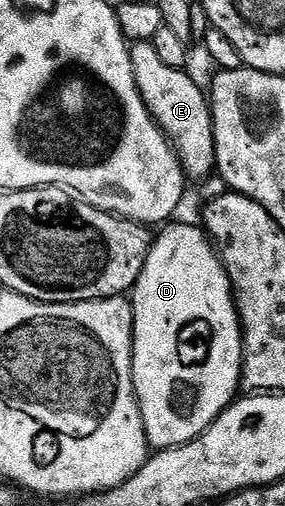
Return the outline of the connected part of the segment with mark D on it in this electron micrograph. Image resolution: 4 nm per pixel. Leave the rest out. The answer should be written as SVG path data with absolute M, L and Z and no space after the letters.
M172 222L161 236L157 235L152 241L152 249L148 252L146 262L142 266L142 274L132 287L130 299L132 301L132 381L136 391L136 400L140 403L142 422L146 430L146 438L153 449L163 450L177 448L180 444L189 444L198 438L216 421L229 404L237 399L240 383L240 368L244 364L244 337L240 334L240 316L236 313L236 301L232 298L232 284L224 269L223 262L216 254L212 241L208 239L203 227L192 224L176 224Z

